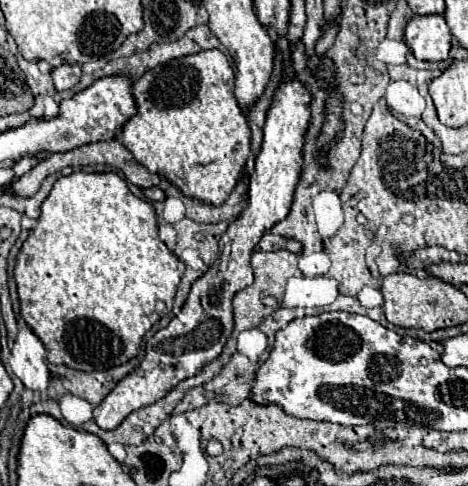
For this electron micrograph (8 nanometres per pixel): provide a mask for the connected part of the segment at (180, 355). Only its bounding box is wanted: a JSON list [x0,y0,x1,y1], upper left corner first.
[94,78,310,430]

